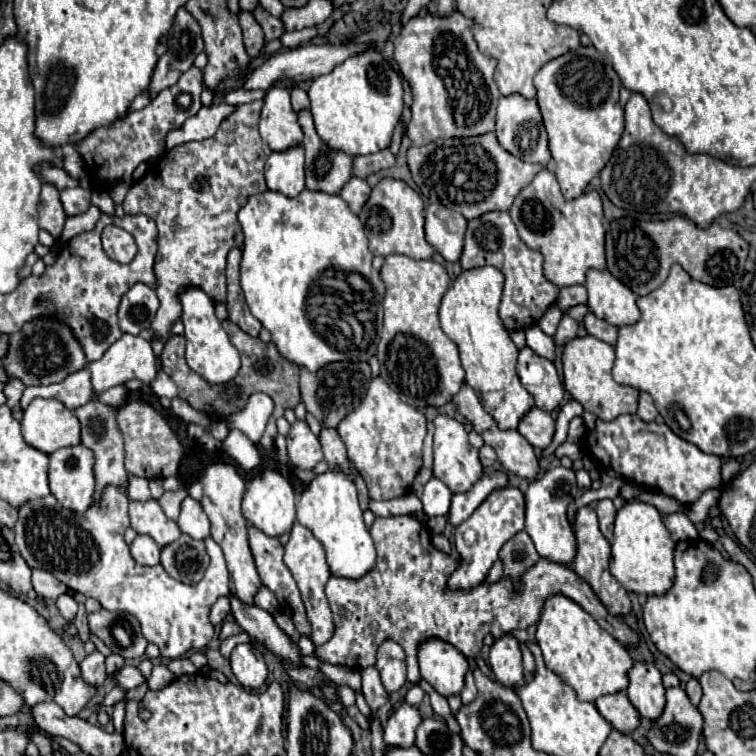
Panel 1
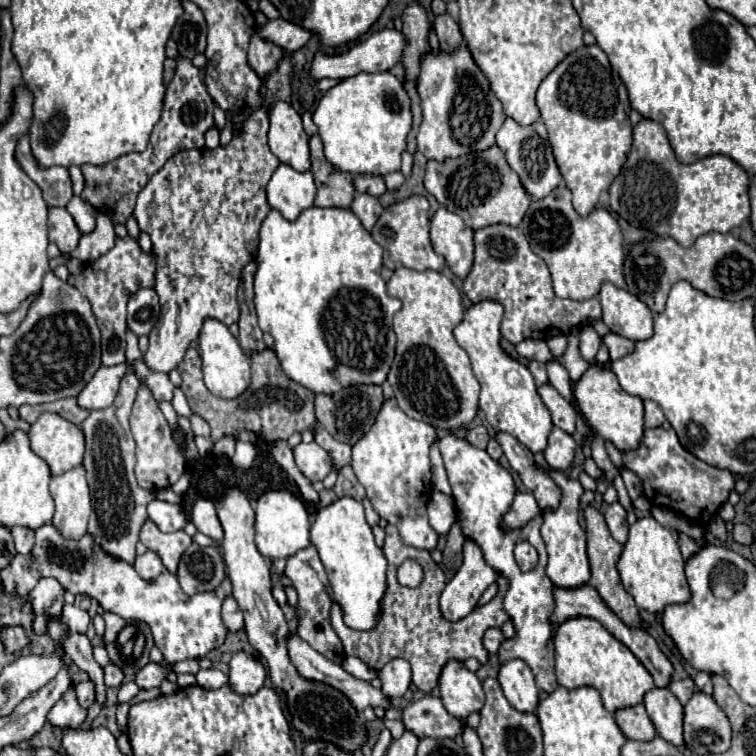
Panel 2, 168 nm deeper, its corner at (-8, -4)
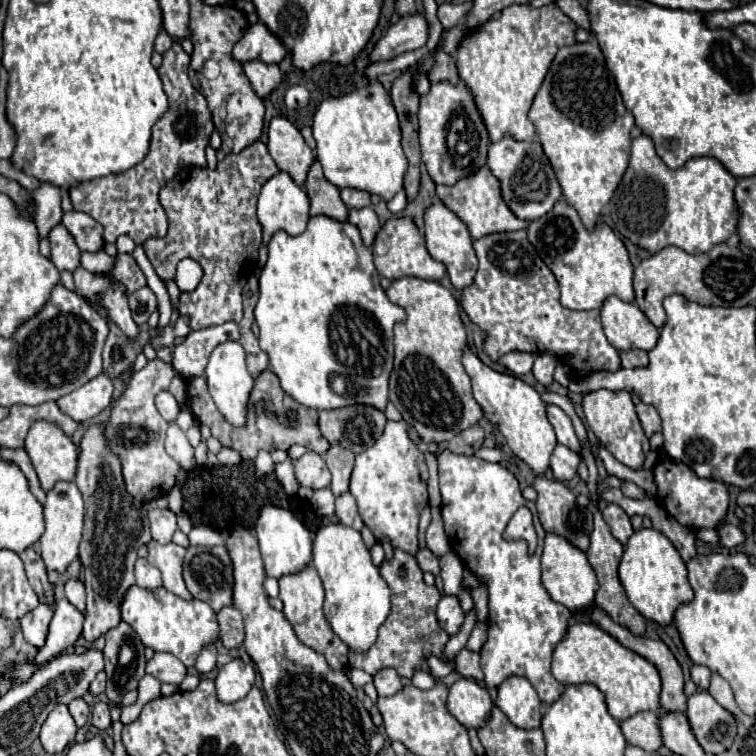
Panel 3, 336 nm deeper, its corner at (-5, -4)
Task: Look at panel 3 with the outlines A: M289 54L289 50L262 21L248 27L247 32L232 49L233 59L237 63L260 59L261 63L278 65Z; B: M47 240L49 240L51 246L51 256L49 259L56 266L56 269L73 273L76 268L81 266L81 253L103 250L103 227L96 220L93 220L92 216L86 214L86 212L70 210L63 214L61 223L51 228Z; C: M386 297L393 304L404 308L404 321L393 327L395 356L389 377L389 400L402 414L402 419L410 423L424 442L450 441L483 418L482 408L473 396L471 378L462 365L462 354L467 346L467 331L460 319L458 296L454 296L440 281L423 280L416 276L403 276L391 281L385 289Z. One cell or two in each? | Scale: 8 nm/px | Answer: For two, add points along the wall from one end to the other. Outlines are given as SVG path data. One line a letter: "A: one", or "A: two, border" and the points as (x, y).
A: one
B: two, border (61, 222), (72, 237), (81, 252)
C: one

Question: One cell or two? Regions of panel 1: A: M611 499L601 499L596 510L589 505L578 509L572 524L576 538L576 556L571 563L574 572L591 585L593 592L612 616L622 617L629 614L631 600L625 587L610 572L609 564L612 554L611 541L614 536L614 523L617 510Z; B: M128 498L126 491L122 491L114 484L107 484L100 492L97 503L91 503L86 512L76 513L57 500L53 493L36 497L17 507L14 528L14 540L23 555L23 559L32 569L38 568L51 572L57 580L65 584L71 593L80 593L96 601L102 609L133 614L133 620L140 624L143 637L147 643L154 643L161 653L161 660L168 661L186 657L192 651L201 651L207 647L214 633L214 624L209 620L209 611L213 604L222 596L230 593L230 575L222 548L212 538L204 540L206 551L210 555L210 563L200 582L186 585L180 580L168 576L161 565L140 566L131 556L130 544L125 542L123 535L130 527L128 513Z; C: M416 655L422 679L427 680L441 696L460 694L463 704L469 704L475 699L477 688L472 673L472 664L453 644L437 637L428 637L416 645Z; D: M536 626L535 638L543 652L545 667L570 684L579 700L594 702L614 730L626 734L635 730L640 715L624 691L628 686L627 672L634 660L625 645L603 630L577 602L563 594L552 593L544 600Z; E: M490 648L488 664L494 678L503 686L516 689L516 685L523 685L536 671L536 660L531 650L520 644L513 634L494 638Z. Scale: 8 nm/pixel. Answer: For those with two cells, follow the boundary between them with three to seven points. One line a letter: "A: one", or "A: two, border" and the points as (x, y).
A: two, border (596, 510), (595, 513), (600, 532), (609, 543)
B: one
C: two, border (471, 668), (464, 675), (460, 693)
D: two, border (623, 691), (601, 695), (594, 703)
E: two, border (521, 644), (519, 646), (521, 664), (523, 672), (527, 676)

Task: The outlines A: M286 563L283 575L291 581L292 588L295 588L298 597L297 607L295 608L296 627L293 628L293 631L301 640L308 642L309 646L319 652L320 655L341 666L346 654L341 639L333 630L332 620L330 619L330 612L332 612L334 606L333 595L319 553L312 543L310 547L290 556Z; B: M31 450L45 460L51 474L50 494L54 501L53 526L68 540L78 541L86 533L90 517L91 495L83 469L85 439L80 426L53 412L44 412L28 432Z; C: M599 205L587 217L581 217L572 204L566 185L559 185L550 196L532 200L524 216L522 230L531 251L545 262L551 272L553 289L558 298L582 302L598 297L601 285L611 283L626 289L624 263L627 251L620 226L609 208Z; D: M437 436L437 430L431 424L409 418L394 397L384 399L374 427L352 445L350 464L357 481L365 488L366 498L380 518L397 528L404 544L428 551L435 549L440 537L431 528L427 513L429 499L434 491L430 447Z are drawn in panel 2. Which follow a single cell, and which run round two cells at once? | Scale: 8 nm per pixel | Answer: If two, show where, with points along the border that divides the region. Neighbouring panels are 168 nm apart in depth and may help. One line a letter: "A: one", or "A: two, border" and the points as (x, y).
A: one
B: two, border (81, 465), (66, 471), (51, 476)
C: one
D: one

